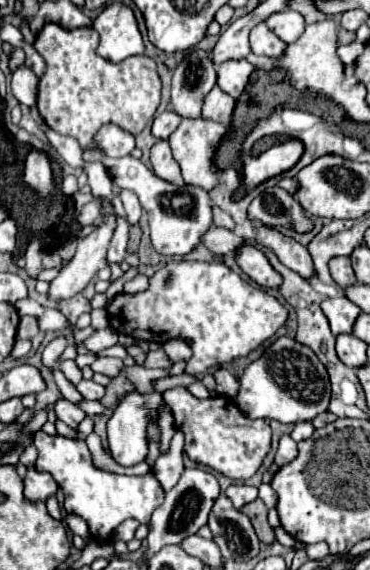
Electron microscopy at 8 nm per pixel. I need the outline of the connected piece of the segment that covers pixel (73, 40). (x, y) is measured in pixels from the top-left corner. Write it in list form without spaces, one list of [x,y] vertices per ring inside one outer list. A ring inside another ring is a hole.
[[[47,23],[35,41],[37,53],[47,63],[47,71],[39,79],[37,109],[53,131],[77,139],[81,147],[87,147],[99,127],[111,121],[139,135],[161,101],[161,79],[151,57],[137,55],[115,65],[95,53],[97,41],[93,27],[63,29],[55,23]]]

